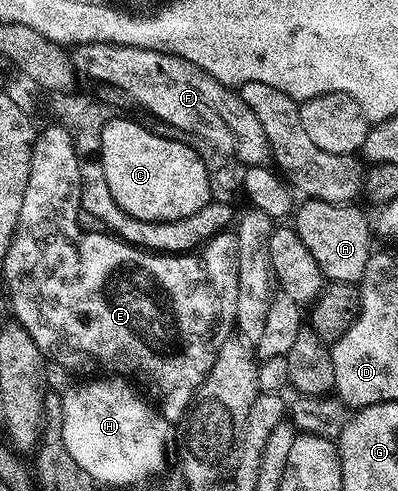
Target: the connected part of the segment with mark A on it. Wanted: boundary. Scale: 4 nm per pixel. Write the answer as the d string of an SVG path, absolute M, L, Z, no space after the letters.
M307 198L297 204L292 215L292 226L298 232L300 241L304 241L304 245L308 245L308 253L312 253L312 257L316 259L316 265L320 267L323 276L330 283L357 284L361 280L372 254L372 247L370 247L372 227L371 224L370 227L366 224L366 219L362 216L358 205L329 204L328 201Z

